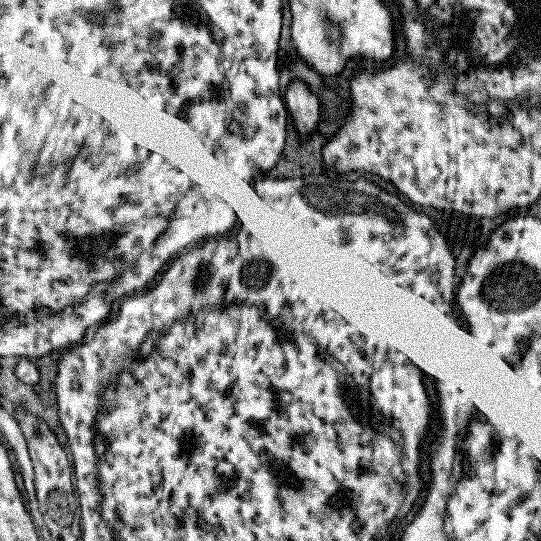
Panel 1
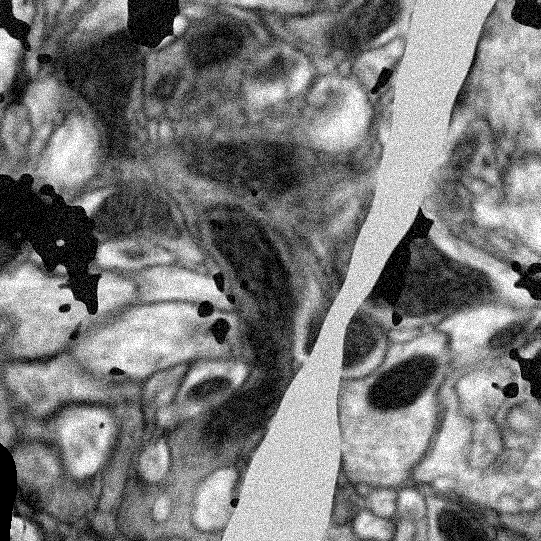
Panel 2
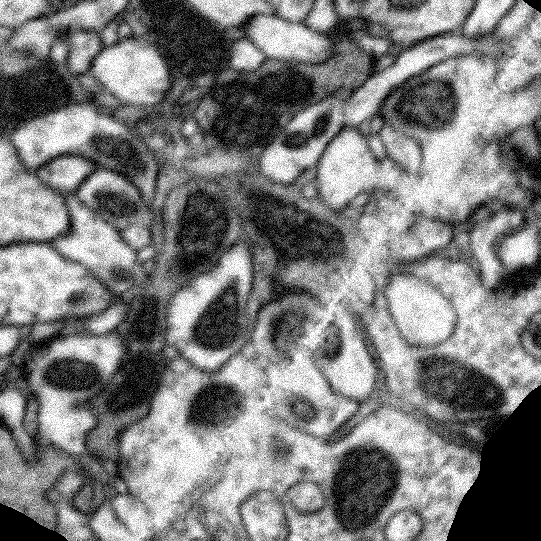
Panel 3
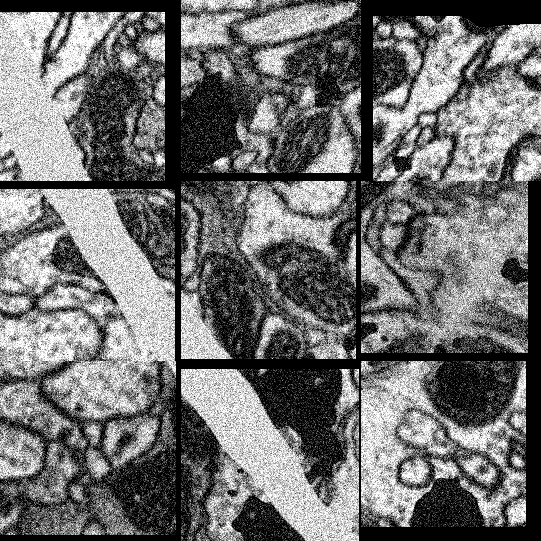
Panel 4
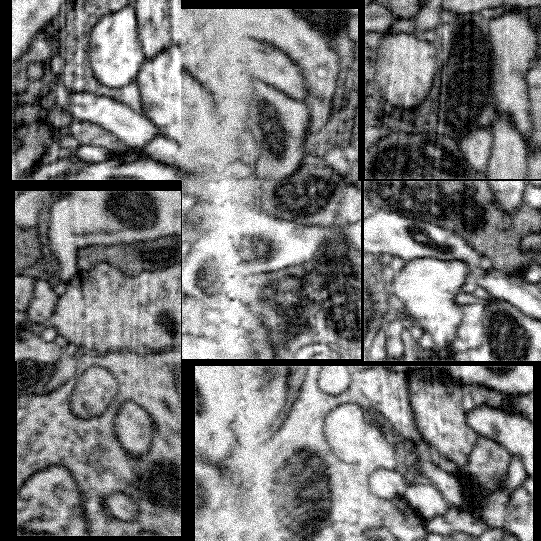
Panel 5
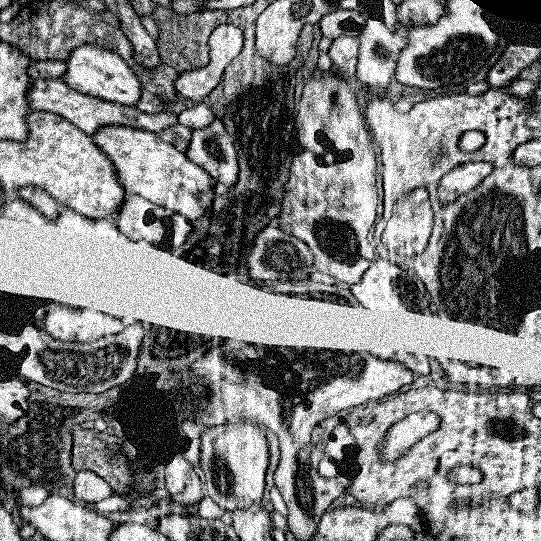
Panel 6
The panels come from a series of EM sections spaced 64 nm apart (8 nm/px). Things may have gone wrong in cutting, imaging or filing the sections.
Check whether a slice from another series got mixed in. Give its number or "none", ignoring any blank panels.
1

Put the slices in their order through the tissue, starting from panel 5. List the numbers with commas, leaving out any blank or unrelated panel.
5, 3, 2, 6, 4

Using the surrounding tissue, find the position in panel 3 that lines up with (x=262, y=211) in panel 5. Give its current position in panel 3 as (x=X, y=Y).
(x=200, y=266)

